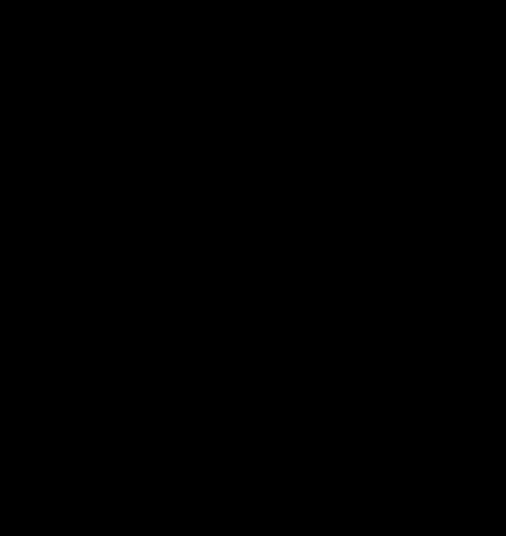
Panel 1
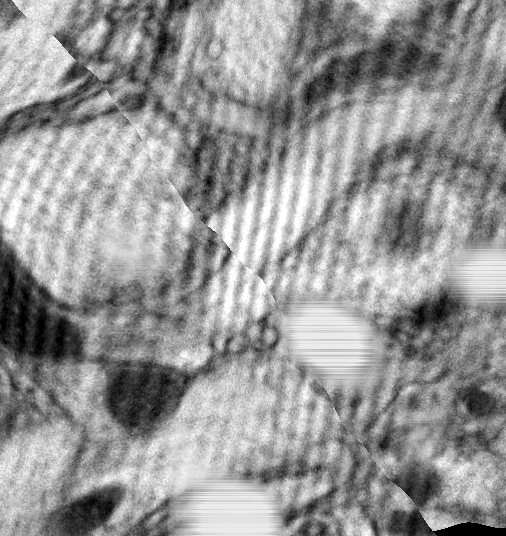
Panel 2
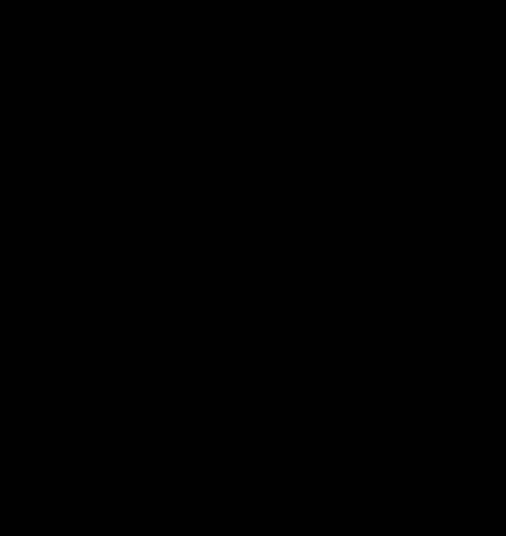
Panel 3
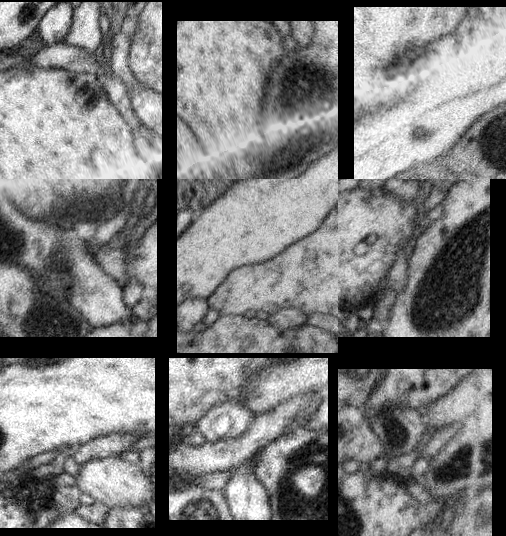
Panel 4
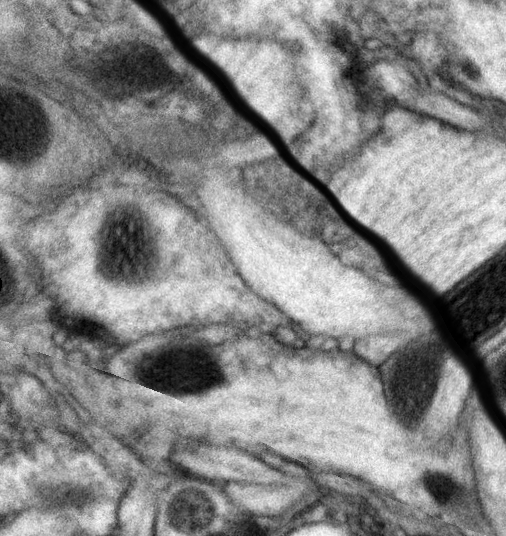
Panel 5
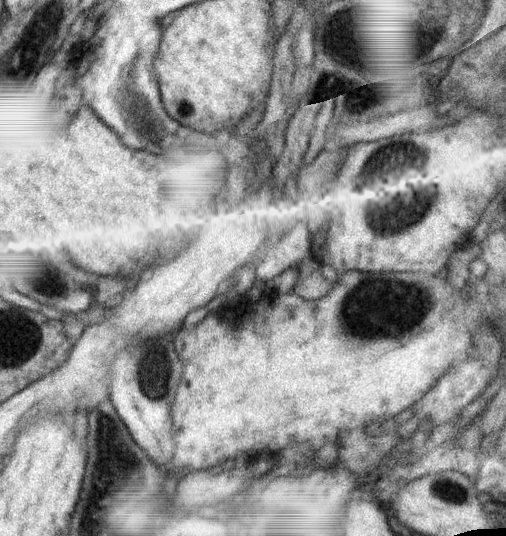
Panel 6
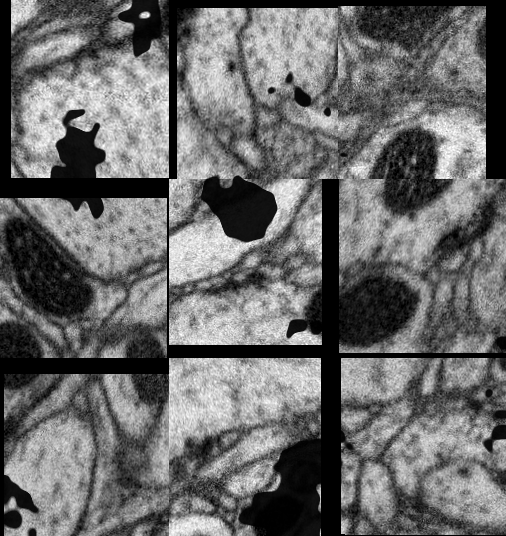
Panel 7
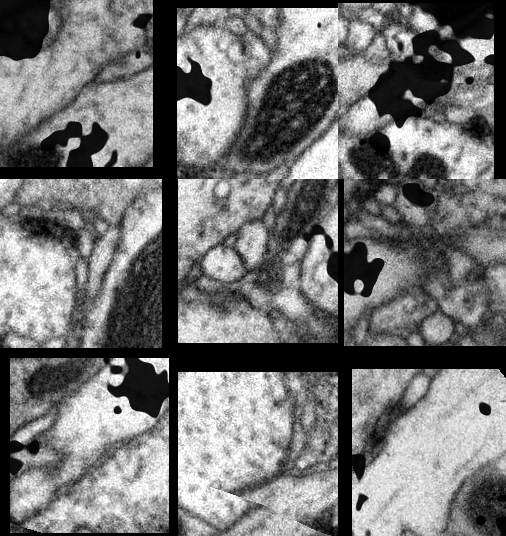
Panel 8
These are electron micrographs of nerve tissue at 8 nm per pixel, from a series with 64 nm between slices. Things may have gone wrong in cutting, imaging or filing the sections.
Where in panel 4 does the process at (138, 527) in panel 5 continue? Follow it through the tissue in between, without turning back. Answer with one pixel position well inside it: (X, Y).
(248, 502)

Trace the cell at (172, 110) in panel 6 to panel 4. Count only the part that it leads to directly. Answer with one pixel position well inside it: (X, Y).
(203, 61)

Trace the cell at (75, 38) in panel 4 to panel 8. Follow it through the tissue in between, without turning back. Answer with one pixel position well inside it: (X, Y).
(252, 243)

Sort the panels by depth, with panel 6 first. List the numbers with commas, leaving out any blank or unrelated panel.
6, 7, 5, 2, 4, 8

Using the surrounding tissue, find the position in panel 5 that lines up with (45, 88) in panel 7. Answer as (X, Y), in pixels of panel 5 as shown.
(488, 158)

